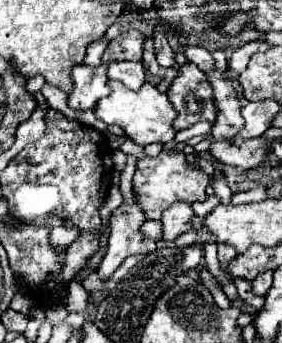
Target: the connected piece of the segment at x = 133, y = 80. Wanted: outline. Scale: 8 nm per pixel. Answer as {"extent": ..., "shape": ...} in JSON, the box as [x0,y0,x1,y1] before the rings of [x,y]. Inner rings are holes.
{"extent":[108,61,146,91],"shape":[[[110,61],[108,63],[108,79],[116,79],[116,81],[124,83],[132,91],[140,89],[140,85],[144,83],[144,75],[146,75],[146,69],[140,61],[136,61],[136,63],[132,63],[132,61]]]}

